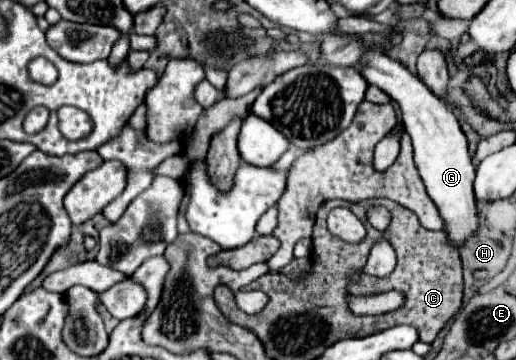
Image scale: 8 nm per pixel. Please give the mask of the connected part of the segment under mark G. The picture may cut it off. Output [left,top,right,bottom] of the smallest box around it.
[357,47,477,247]

